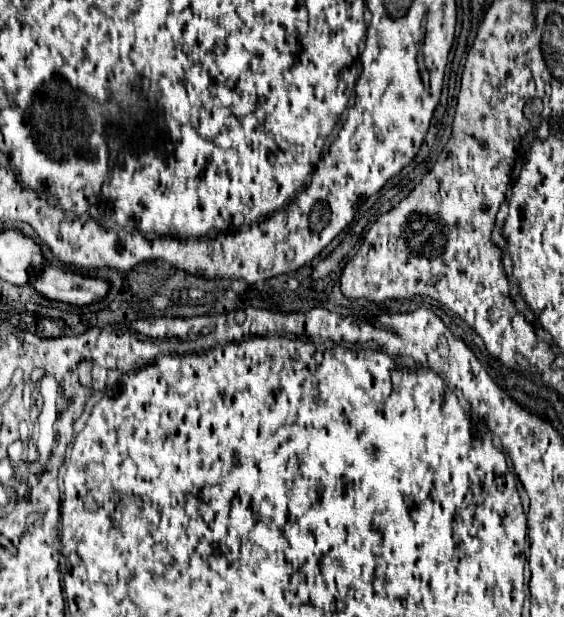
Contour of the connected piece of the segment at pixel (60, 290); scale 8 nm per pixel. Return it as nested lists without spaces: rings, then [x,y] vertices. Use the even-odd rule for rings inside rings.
[[[45,268],[41,274],[33,274],[29,284],[51,300],[61,300],[75,306],[99,302],[109,292],[109,282],[99,276],[81,276],[57,268]]]

